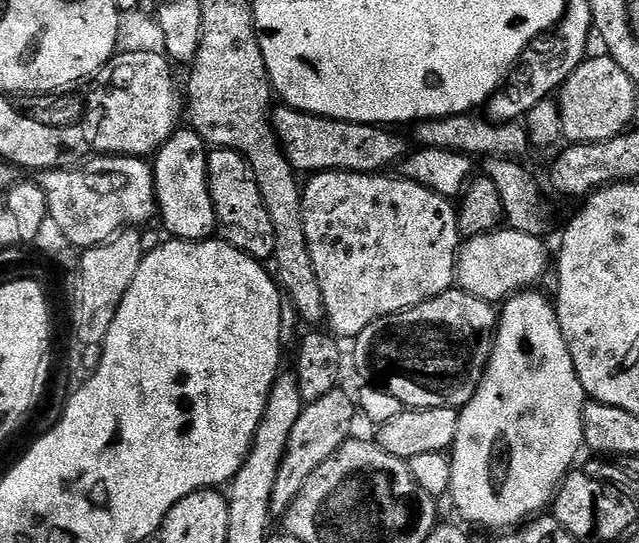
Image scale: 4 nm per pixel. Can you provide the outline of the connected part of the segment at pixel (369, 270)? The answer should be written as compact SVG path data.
M319 171L308 176L309 184L307 182L304 184L301 193L303 229L307 233L307 249L311 253L311 265L315 265L315 277L319 277L319 290L323 293L324 322L329 323L328 330L341 341L356 340L357 335L363 333L363 329L367 329L367 325L371 325L377 319L406 311L415 305L426 303L429 299L439 297L454 286L457 278L457 253L463 242L461 226L457 224L457 207L439 193L415 181L404 177L392 179L391 176L389 173L364 175L354 171Z

